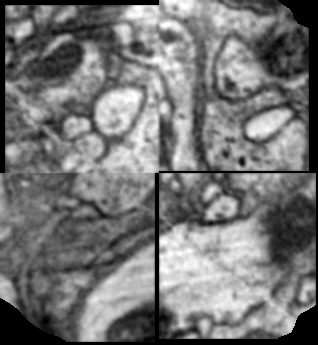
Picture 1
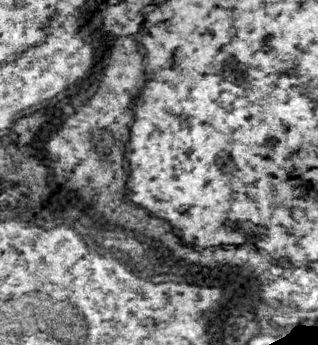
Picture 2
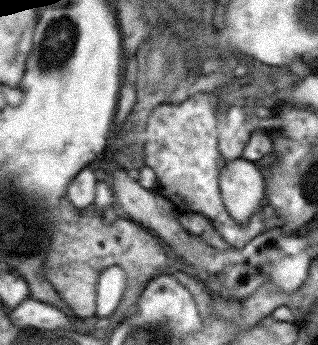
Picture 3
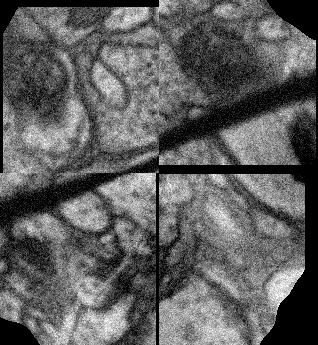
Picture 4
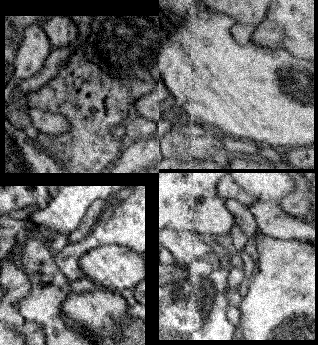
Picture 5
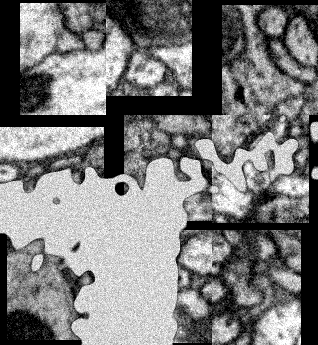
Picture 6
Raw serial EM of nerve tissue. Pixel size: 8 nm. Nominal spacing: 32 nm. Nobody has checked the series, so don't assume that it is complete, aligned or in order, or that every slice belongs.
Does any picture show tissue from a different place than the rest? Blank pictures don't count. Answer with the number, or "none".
2

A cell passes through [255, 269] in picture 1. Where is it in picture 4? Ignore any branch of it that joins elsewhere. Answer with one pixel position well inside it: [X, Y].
[275, 135]

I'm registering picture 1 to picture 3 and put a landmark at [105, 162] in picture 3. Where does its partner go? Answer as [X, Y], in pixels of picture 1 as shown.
[187, 212]

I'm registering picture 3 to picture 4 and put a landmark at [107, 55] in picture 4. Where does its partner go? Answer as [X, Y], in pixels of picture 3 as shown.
[87, 309]

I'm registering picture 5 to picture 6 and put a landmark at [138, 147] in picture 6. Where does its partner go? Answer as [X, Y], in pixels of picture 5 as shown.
[191, 152]

